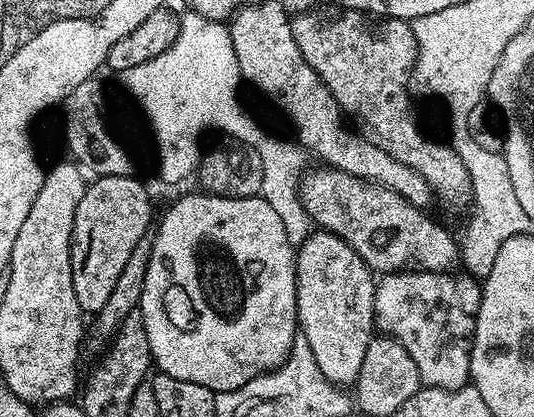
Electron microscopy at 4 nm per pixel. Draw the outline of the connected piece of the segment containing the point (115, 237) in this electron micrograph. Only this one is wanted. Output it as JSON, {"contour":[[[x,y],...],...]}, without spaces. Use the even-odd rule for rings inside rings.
{"contour":[[[136,175],[98,176],[86,187],[83,202],[79,202],[79,210],[75,210],[71,278],[82,313],[96,314],[103,310],[131,250],[154,223],[155,212],[153,216],[149,192],[137,179]]]}

